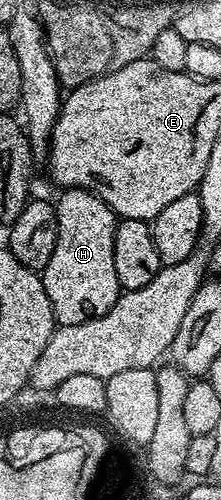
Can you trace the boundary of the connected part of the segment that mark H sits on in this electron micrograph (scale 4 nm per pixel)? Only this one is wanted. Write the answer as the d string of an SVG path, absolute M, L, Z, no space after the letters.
M68 189L59 194L54 205L58 224L56 247L40 276L58 325L88 323L88 319L112 311L120 296L114 258L116 215L87 189Z

